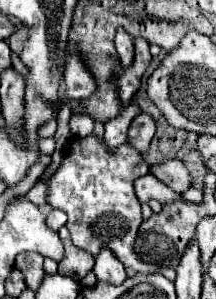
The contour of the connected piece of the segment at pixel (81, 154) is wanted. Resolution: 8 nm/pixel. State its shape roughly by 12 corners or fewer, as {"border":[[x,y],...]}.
{"border":[[73,137],[47,203],[77,247],[109,247],[125,267],[143,221],[133,181],[149,165],[131,145]]}

